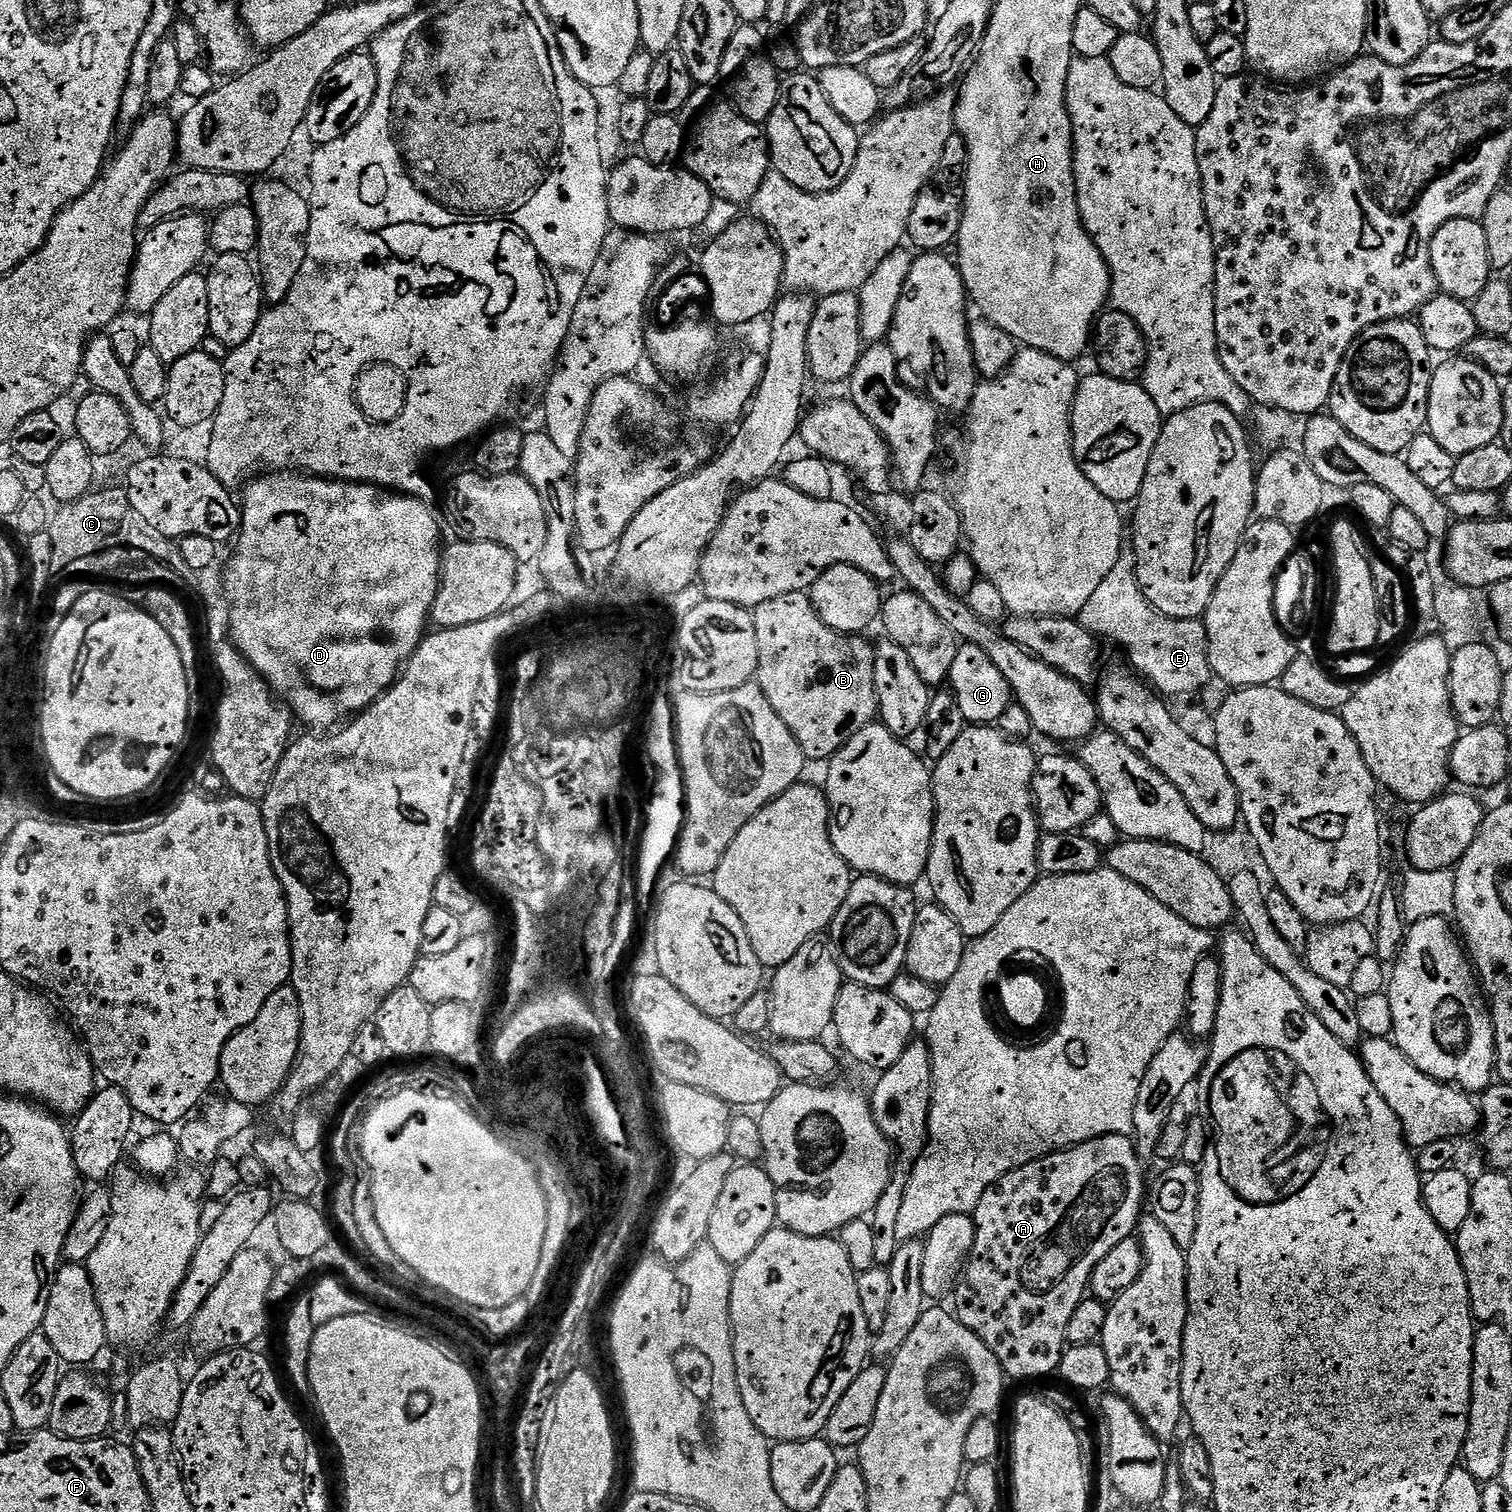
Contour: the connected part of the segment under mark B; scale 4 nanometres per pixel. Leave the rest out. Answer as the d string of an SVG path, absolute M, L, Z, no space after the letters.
M808 592L770 598L753 612L758 634L758 670L754 680L786 722L809 761L827 762L858 730L877 719L874 647L860 634L835 632L818 614Z

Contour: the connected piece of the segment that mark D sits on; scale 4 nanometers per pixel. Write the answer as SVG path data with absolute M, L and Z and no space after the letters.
M268 470L263 474L257 475L255 478L247 481L243 485L244 500L242 499L242 511L240 514L240 534L234 541L236 553L228 560L228 569L222 573L224 582L224 597L228 600L229 610L229 626L228 636L234 647L239 650L244 659L252 665L257 674L262 677L272 689L273 693L292 711L293 717L297 721L300 720L304 724L309 724L312 730L328 730L333 726L339 725L341 722L347 721L349 718L355 717L357 714L366 711L373 702L383 692L387 692L393 684L396 683L398 673L403 669L404 665L416 652L416 647L420 645L421 640L426 635L426 629L429 627L432 607L434 606L434 598L440 589L440 561L442 559L442 543L440 544L440 524L436 521L436 516L431 512L429 505L425 501L418 499L416 496L405 496L401 493L382 488L374 484L354 484L350 480L330 480L313 476L311 474L301 474L296 470Z

